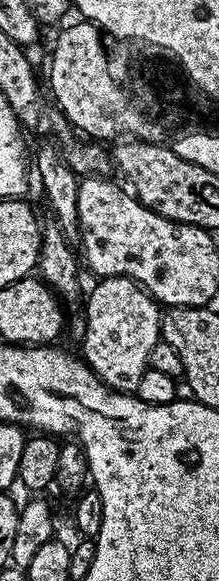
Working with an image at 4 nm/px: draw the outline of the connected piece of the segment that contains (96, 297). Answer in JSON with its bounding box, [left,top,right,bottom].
[80,277,160,393]

